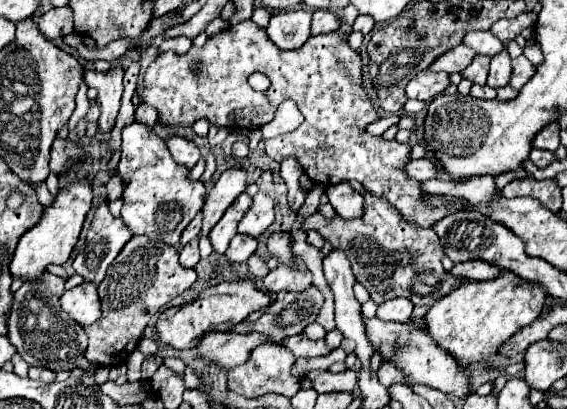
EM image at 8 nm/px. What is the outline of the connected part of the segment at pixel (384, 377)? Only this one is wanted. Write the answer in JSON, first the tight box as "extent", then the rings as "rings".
{"extent":[379,363,407,387],"rings":[[[381,363],[381,367],[379,367],[379,381],[385,385],[385,387],[389,387],[389,385],[393,385],[393,383],[407,383],[405,379],[403,379],[403,375],[401,375],[401,371],[397,371],[391,363]]]}

